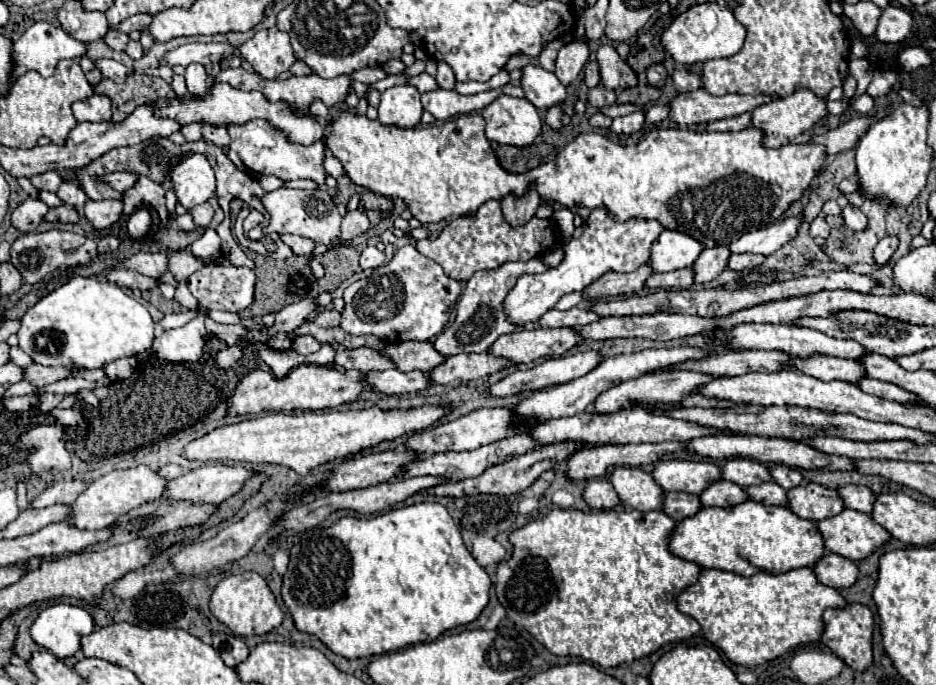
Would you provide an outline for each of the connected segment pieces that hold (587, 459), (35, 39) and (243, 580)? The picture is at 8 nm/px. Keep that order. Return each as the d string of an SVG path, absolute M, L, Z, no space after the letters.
M639 443L639 445L601 445L579 447L567 457L565 475L569 481L585 481L605 475L611 467L639 467L657 463L665 453L683 451L685 443Z
M43 21L35 23L13 45L13 79L29 69L49 77L59 59L81 57L85 49L85 43L75 41L61 27Z
M247 571L245 575L225 577L215 587L209 607L211 607L211 613L217 617L217 621L227 625L239 637L265 635L273 629L277 629L283 621L283 611L279 609L279 605L275 601L275 595L267 587L265 579L259 573L253 573L253 571Z

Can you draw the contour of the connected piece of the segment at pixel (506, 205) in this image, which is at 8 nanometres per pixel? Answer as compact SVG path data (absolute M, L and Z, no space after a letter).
M529 187L523 197L509 195L509 197L505 197L501 201L503 217L513 227L519 227L519 225L529 223L533 219L533 215L535 215L535 211L537 211L539 205L541 205L541 199L535 193L535 187Z

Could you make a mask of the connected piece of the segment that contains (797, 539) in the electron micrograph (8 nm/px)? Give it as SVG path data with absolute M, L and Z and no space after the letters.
M745 501L741 505L727 507L727 509L703 507L695 517L683 519L681 523L677 523L669 547L671 553L701 565L703 569L721 569L721 571L731 571L749 577L755 575L757 571L787 573L799 567L813 567L823 557L825 541L813 521L797 517L789 507L769 507L757 501Z

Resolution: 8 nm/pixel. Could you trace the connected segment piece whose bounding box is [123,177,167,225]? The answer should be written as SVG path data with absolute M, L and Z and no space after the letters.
M139 177L137 183L123 193L123 211L135 211L143 205L149 205L151 209L155 209L159 217L159 225L167 223L165 189L147 177Z

